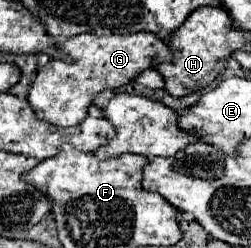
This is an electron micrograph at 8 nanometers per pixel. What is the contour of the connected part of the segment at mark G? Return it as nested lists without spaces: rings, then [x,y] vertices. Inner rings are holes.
[[[83,33],[57,45],[57,51],[69,55],[71,61],[51,59],[35,75],[29,89],[29,105],[35,117],[61,127],[71,127],[87,117],[87,107],[95,95],[103,89],[123,87],[133,81],[141,71],[155,69],[159,63],[171,59],[171,51],[155,33],[133,33],[133,35],[95,35]]]

